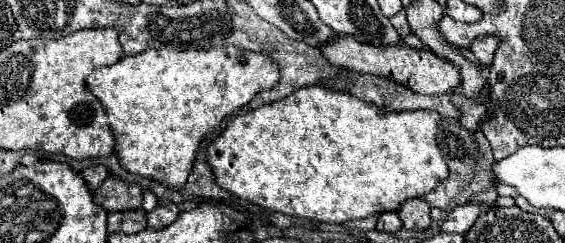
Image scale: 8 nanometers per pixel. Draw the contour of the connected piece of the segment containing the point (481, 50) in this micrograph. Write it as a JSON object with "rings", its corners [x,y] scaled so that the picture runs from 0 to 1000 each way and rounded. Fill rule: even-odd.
{"rings":[[[850,148],[846,165],[839,165],[839,181],[832,189],[832,206],[839,214],[839,230],[842,230],[857,272],[871,272],[878,189],[881,189],[881,156],[878,156],[878,148]]]}

